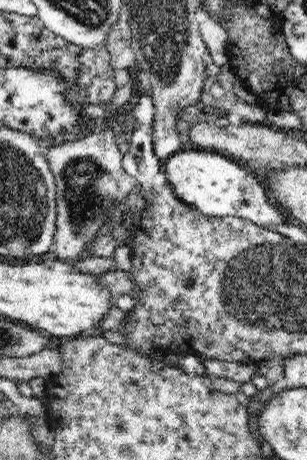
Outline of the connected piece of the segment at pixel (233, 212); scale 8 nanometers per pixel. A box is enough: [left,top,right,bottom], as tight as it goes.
[162,146,287,226]

